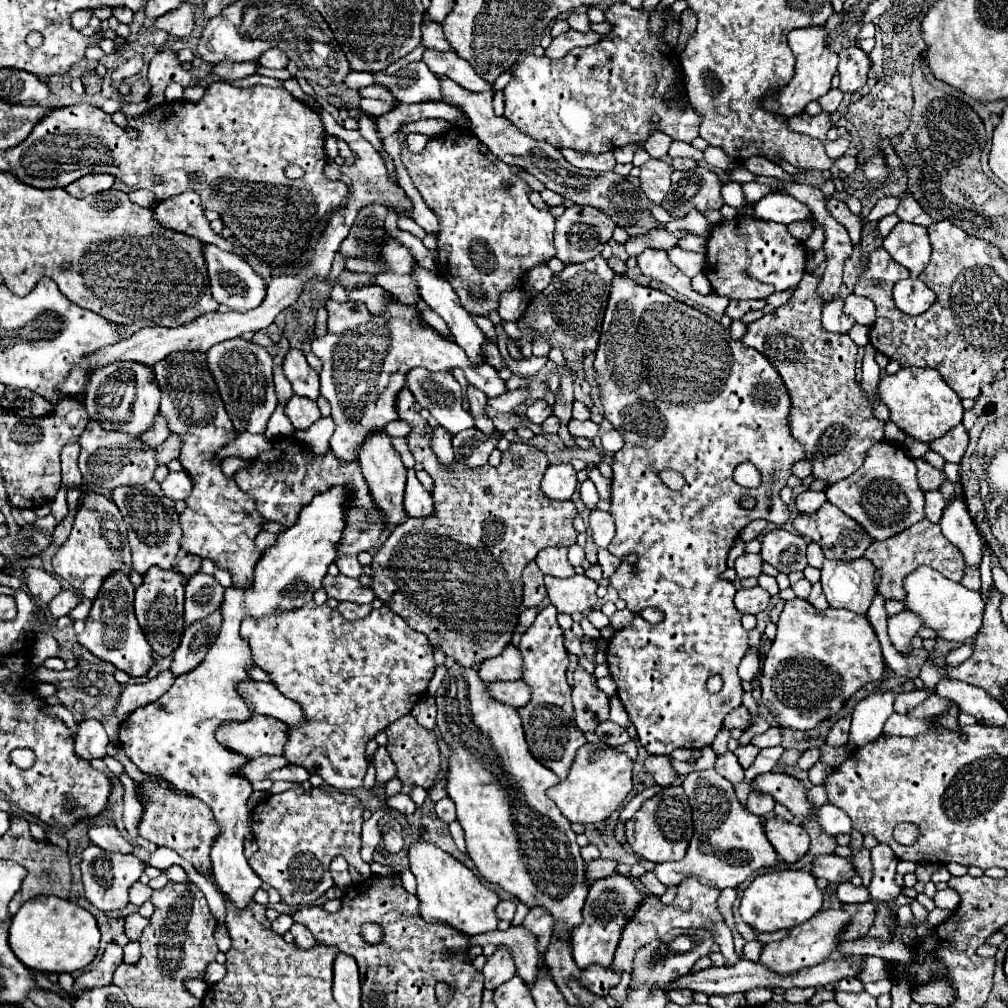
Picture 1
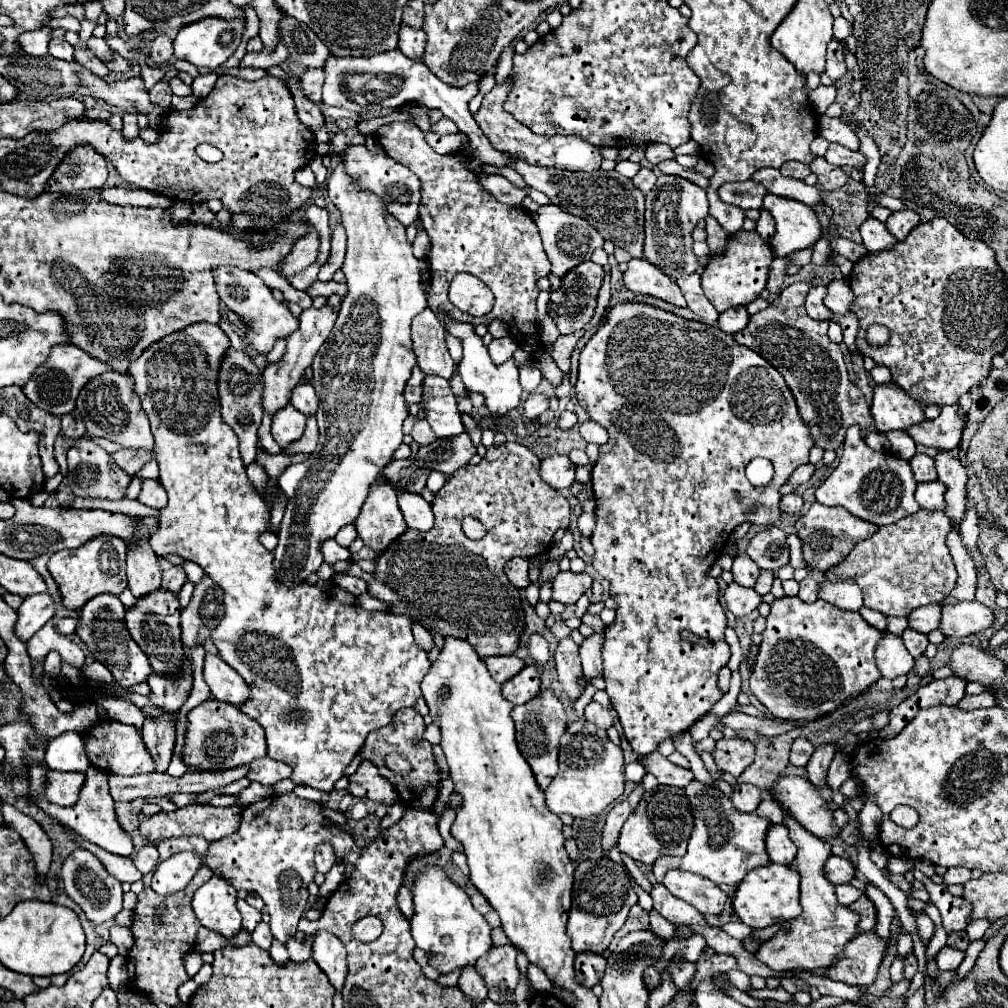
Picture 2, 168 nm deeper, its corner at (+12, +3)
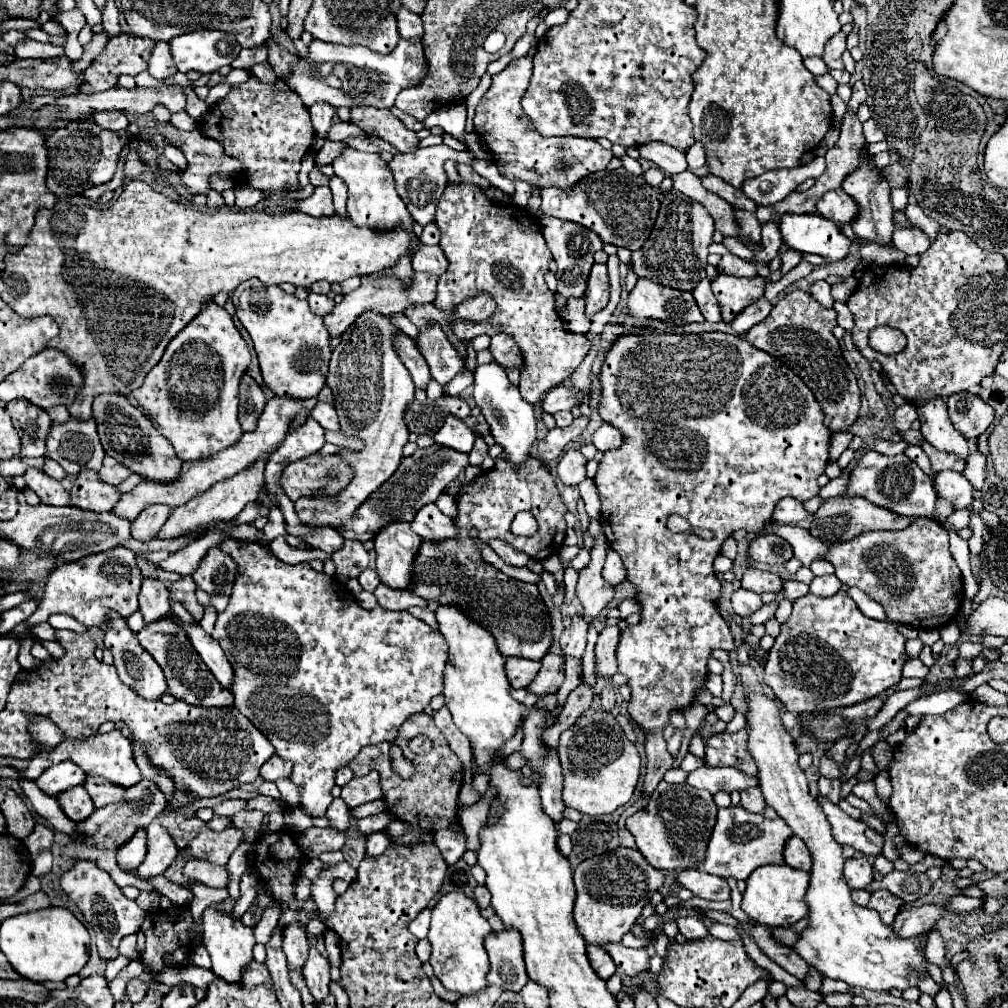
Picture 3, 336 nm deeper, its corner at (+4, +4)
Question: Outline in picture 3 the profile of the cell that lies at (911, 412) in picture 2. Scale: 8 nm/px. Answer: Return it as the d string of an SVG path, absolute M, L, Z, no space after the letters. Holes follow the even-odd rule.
M903 403L901 407L895 409L895 415L893 415L893 427L901 433L901 431L907 431L911 429L911 423L917 419L917 409L913 403Z

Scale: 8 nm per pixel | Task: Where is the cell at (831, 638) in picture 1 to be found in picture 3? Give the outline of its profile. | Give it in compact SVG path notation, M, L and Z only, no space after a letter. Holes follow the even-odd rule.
M845 591L825 599L805 595L793 601L793 613L769 651L763 679L787 711L797 715L831 711L867 701L897 685L905 657L905 637L891 623L865 617Z

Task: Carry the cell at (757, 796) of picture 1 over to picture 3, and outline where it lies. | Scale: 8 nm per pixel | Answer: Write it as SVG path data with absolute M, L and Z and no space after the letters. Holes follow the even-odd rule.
M753 787L753 789L745 789L741 793L741 807L745 807L751 813L763 813L765 809L765 801L761 797L761 787Z

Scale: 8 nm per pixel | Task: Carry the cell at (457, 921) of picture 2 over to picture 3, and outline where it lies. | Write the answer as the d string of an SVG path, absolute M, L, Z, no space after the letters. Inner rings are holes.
M452 891L443 895L433 907L429 943L431 943L431 959L433 971L437 979L449 991L457 991L461 995L471 995L483 987L487 987L485 975L489 971L489 959L483 947L485 935L491 933L489 921L481 915L479 905L469 899L465 893Z

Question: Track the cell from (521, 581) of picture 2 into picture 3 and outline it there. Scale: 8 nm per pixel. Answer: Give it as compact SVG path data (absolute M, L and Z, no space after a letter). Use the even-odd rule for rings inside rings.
M491 541L491 549L493 549L507 565L511 565L511 567L525 567L527 561L529 561L529 555L525 555L525 553L513 549L513 547L509 547L509 545L503 543L503 541Z

